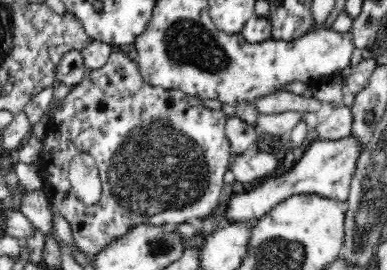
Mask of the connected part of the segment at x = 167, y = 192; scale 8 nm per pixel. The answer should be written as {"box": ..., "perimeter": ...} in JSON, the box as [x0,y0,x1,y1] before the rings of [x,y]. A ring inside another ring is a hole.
{"box":[43,52,232,254],"perimeter":[[[122,52],[111,53],[107,63],[99,69],[85,69],[85,75],[81,80],[81,83],[73,86],[69,95],[63,99],[59,111],[55,113],[55,117],[49,126],[49,133],[43,139],[43,159],[51,163],[50,167],[47,168],[47,182],[45,183],[45,190],[48,194],[48,198],[52,203],[52,206],[58,211],[63,219],[69,222],[72,236],[77,242],[77,246],[87,252],[87,254],[97,253],[102,247],[109,245],[113,240],[123,237],[126,233],[129,233],[133,227],[145,223],[151,226],[164,226],[165,224],[179,224],[185,223],[187,219],[200,219],[208,215],[211,215],[221,199],[221,189],[223,189],[223,175],[228,169],[230,163],[230,157],[232,151],[230,148],[230,141],[226,136],[226,124],[228,117],[222,112],[222,110],[213,110],[205,106],[205,100],[199,99],[187,95],[181,90],[170,90],[166,91],[161,86],[155,87],[150,83],[147,83],[141,72],[139,66],[135,60],[130,60]],[[78,152],[83,152],[92,155],[98,165],[98,171],[100,173],[100,180],[102,181],[102,196],[100,197],[99,203],[93,205],[83,205],[78,199],[70,179],[68,178],[68,166],[72,156]]]}

